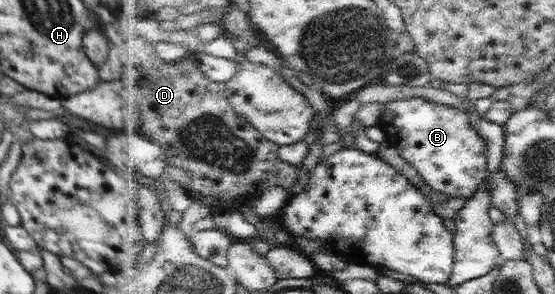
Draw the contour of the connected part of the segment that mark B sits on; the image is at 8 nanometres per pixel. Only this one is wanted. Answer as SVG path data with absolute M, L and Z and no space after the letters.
M410 98L409 100L394 100L383 104L380 124L387 134L387 141L395 147L403 158L418 171L425 183L436 191L453 198L474 198L480 187L487 183L489 172L488 144L480 130L476 128L469 112L464 112L456 106L438 104L428 98Z

